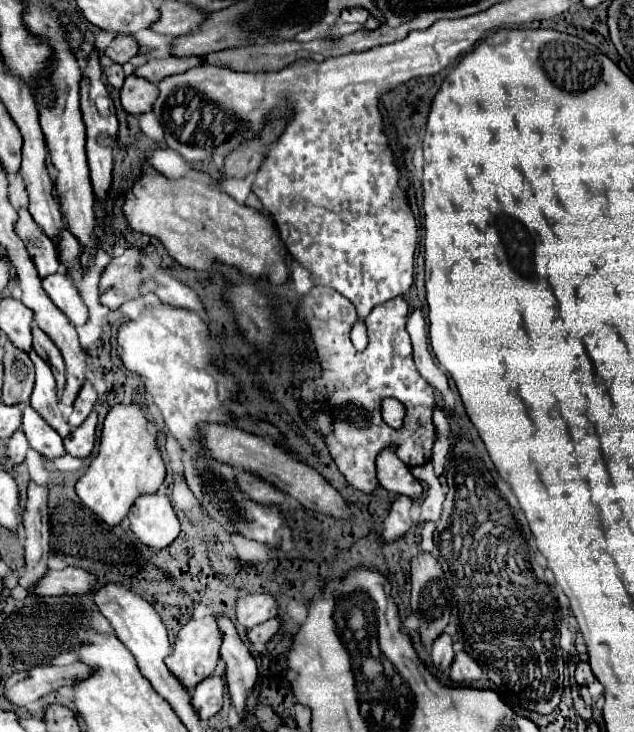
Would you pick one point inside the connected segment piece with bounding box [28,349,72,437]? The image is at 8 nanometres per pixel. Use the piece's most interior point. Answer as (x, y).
(44, 400)

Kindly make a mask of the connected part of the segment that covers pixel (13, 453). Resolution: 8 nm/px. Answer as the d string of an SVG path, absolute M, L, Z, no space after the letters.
M18 429L10 439L8 439L8 445L6 445L6 457L18 465L24 461L24 455L26 455L26 449L28 449L28 441L24 437L24 431Z

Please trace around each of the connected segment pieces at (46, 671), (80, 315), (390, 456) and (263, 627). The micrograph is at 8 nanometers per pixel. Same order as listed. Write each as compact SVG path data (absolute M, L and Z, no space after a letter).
M80 661L66 667L52 667L52 665L34 667L30 671L14 673L4 685L4 697L12 705L28 705L56 691L58 687L70 687L76 681L86 679L88 675L90 669Z
M58 271L54 275L48 275L48 279L42 279L44 291L52 299L52 303L74 323L82 325L88 319L88 309L80 297L80 291L72 281L64 275L64 271Z
M386 447L378 457L376 457L376 477L378 483L394 495L408 495L408 497L418 497L422 495L422 485L410 469L398 459L396 447Z
M268 619L266 623L260 623L260 625L256 625L254 629L250 629L250 631L248 631L248 639L250 639L250 643L254 643L254 645L266 643L266 641L278 631L278 627L280 627L280 619Z

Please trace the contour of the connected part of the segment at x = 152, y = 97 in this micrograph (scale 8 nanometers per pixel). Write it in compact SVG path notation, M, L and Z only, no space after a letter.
M128 75L124 81L124 87L120 89L122 107L130 115L150 113L152 103L156 101L156 95L158 95L158 87L136 75Z

